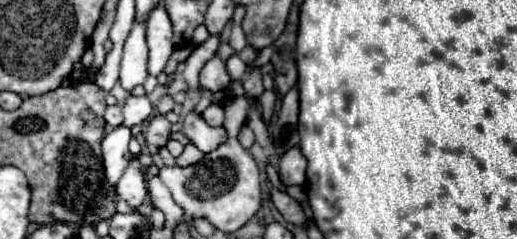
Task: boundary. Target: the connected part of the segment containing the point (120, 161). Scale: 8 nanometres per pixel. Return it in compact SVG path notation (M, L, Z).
M121 125L103 139L103 167L105 167L105 177L111 185L115 185L121 175L125 173L131 153L129 153L129 139L131 139L131 129Z

